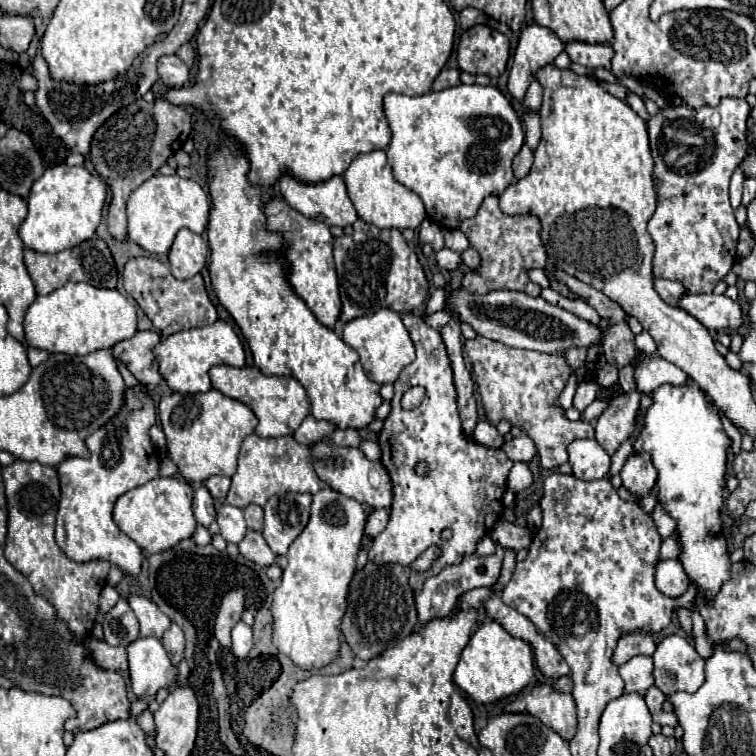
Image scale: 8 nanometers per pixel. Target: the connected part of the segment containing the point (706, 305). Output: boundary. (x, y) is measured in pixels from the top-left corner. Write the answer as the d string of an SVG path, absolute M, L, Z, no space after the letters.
M686 294L680 300L680 308L700 320L710 332L718 332L722 328L736 332L744 324L740 304L724 294Z

